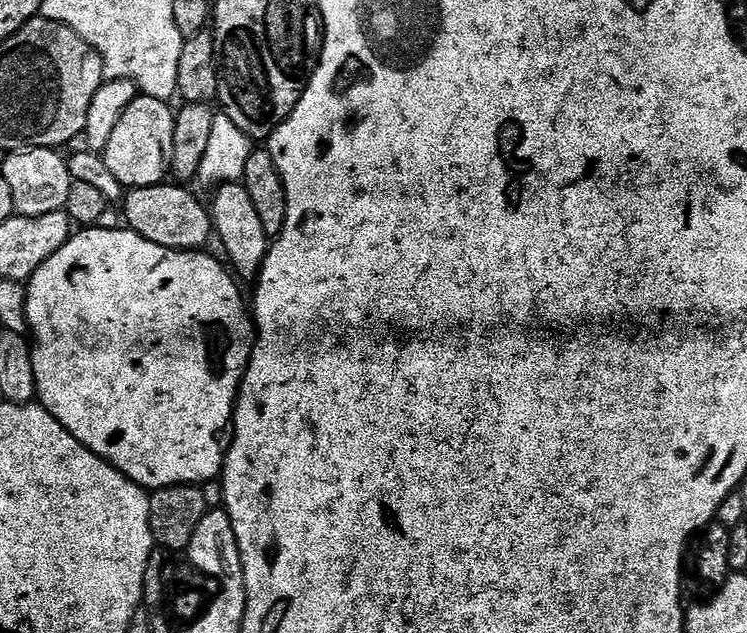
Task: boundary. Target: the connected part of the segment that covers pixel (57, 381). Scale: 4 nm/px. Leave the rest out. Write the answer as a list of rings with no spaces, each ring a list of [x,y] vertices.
[[[88,226],[69,236],[68,241],[49,260],[42,262],[42,266],[38,266],[36,273],[26,281],[26,314],[30,336],[34,341],[31,350],[36,400],[67,432],[74,434],[82,446],[110,462],[110,466],[126,474],[126,478],[130,478],[139,488],[155,490],[175,484],[203,486],[223,473],[226,448],[223,443],[220,445],[220,435],[224,431],[227,433],[233,423],[240,383],[252,357],[254,332],[250,327],[249,309],[248,312],[244,309],[244,296],[236,285],[237,277],[223,263],[220,265],[214,257],[207,256],[207,251],[181,252],[158,246],[127,226],[104,227]]]

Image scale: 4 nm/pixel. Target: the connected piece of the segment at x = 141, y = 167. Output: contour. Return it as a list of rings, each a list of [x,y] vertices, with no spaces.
[[[138,94],[134,102],[126,106],[122,118],[118,118],[118,126],[114,126],[114,134],[110,134],[110,142],[106,142],[102,155],[110,174],[118,178],[125,190],[154,186],[169,179],[176,121],[172,106],[169,101]]]

